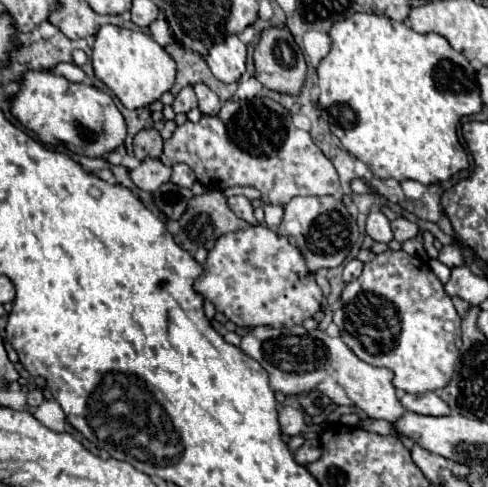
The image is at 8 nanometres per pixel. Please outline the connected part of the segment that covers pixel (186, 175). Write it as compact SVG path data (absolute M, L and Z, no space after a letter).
M174 164L172 166L172 178L170 178L170 182L178 184L178 186L184 186L184 188L192 188L192 184L196 182L196 176L190 170L190 166L186 166L186 164Z

